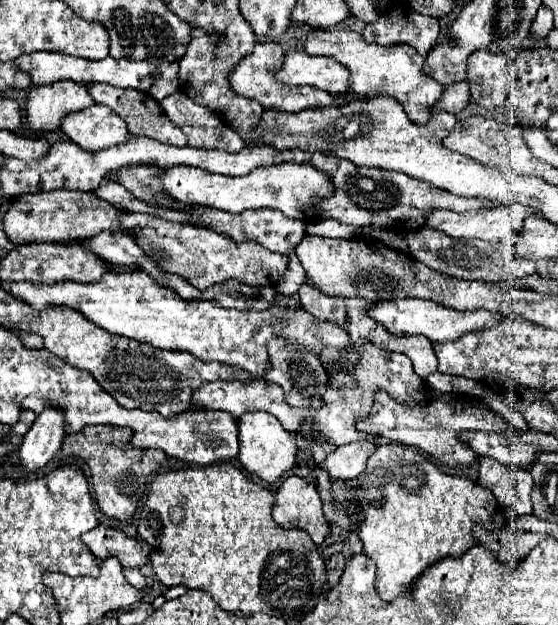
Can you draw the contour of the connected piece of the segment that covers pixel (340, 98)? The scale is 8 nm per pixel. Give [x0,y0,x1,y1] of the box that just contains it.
[230,41,364,113]

